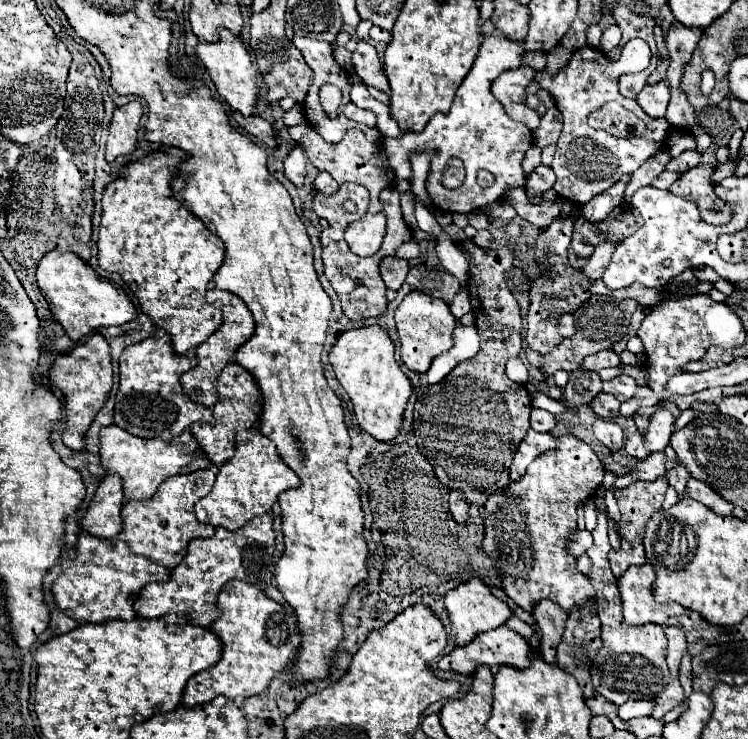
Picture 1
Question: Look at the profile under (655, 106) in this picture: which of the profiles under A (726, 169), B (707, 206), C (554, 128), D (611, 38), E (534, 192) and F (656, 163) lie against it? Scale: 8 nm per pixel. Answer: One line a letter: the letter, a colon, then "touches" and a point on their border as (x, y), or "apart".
A: apart
B: apart
C: apart
D: apart
E: apart
F: apart

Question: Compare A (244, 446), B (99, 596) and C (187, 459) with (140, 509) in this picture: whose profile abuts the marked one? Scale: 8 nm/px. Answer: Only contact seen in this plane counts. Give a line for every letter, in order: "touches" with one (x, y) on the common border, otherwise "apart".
A: touches (202, 498)
B: touches (142, 554)
C: touches (168, 478)

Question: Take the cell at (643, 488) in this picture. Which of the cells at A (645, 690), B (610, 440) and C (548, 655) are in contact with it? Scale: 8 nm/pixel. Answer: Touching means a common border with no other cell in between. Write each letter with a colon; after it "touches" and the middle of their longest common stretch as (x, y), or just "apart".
A: touches (609, 565)
B: apart
C: apart

